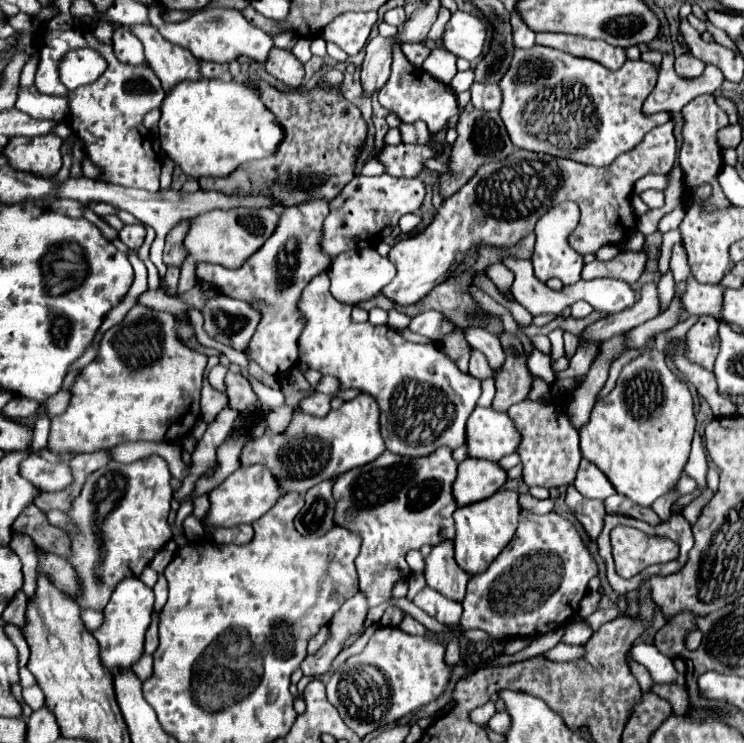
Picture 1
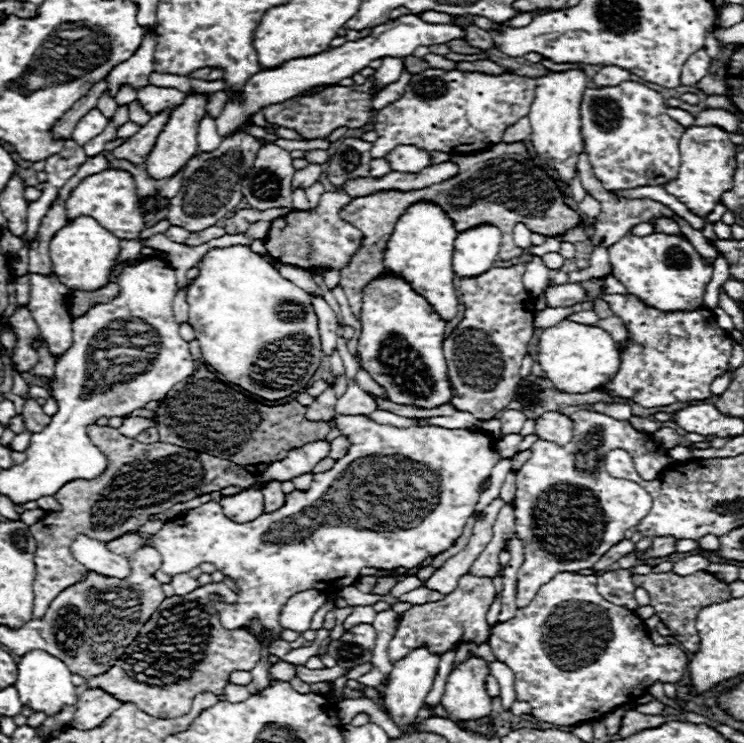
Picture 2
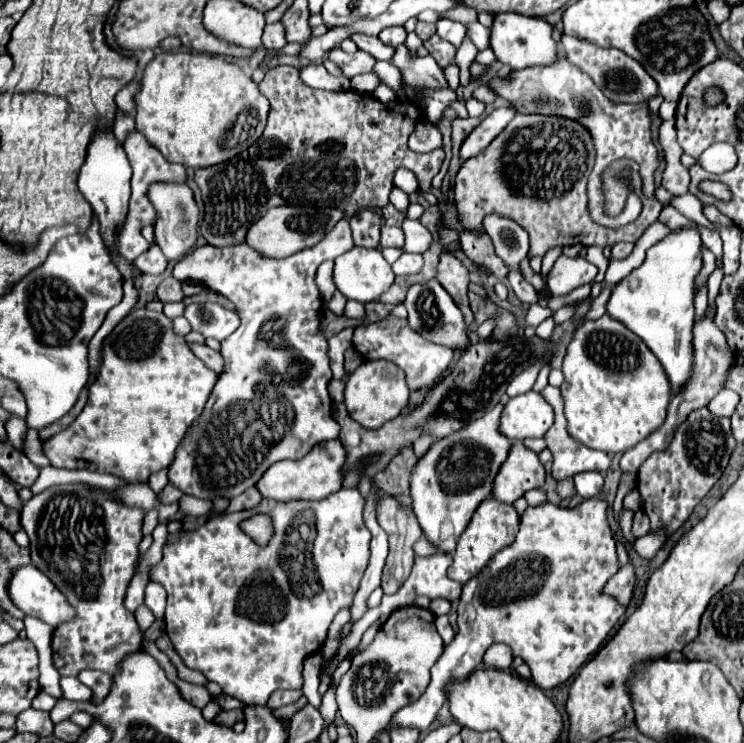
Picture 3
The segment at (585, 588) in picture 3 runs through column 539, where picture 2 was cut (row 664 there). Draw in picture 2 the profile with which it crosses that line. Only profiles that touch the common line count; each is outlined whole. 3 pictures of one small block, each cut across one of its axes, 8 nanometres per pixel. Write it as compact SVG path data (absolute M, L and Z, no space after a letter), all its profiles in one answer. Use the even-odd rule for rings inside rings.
M558 572L536 592L528 608L518 608L514 618L498 622L490 630L488 644L492 648L492 654L514 672L516 700L532 704L532 716L542 722L572 726L586 720L598 720L604 714L612 712L604 708L618 708L632 702L634 698L644 696L648 686L658 680L676 684L686 672L688 654L672 644L652 644L644 622L632 610L620 608L598 594L596 578L596 574L584 576L578 572Z

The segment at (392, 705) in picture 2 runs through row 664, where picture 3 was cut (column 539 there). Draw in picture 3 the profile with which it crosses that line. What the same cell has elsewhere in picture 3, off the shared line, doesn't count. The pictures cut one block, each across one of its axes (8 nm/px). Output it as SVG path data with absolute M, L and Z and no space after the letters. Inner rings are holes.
M528 392L508 400L502 412L500 430L510 440L542 438L552 424L554 424L552 406L538 392Z

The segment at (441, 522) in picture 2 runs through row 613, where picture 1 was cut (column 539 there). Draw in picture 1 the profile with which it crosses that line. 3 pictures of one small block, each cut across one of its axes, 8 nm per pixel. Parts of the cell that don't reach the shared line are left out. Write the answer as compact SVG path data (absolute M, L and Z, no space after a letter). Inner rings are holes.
M566 201L563 206L562 204L552 206L537 221L534 229L536 241L530 260L534 266L534 276L540 278L542 282L548 282L550 278L560 278L566 286L570 286L580 280L580 272L584 268L584 258L582 258L582 254L578 254L576 250L572 250L566 244L566 235L570 236L570 232L576 228L578 220L580 220L580 210L577 204Z

